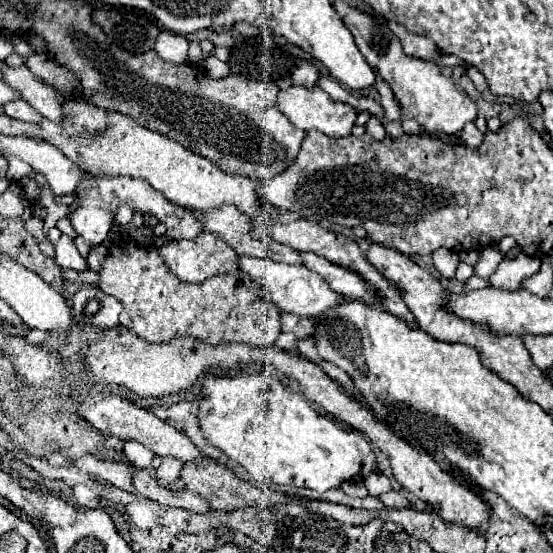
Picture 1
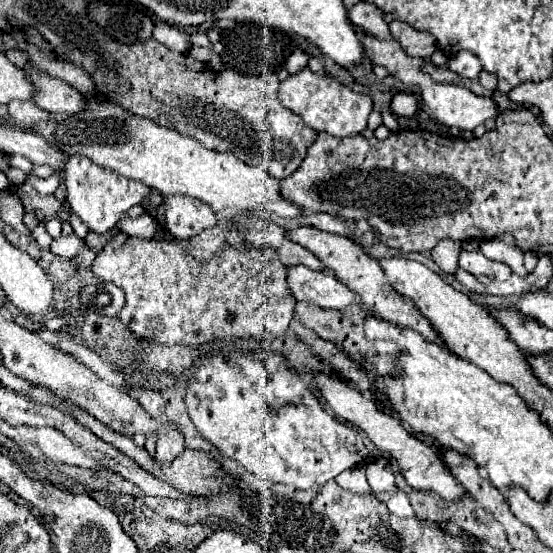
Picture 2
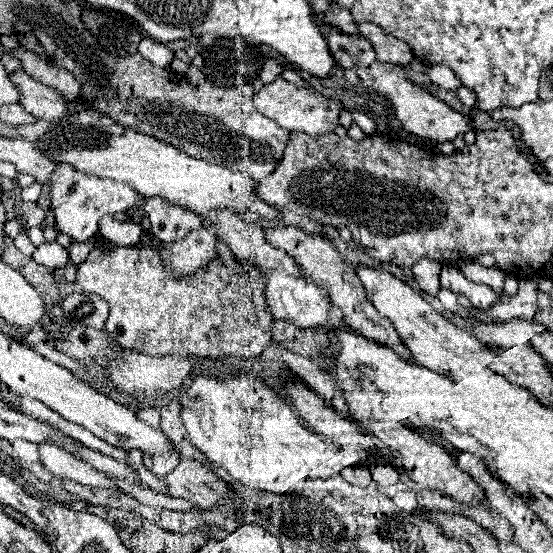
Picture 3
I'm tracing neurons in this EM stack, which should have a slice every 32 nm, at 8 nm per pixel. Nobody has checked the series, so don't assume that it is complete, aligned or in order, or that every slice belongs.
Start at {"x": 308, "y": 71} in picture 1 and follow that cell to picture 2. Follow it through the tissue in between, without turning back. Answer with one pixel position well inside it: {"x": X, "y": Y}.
{"x": 298, "y": 59}

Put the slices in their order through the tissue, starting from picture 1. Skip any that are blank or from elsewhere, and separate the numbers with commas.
1, 3, 2

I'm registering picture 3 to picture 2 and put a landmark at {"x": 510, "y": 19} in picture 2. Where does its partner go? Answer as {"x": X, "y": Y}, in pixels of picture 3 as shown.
{"x": 496, "y": 38}

